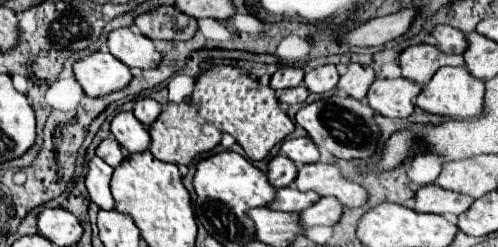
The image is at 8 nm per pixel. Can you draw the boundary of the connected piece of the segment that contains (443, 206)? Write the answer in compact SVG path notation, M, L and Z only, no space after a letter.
M435 184L421 186L415 192L415 212L431 212L431 214L461 214L471 206L473 198L455 194L451 190L443 190Z

